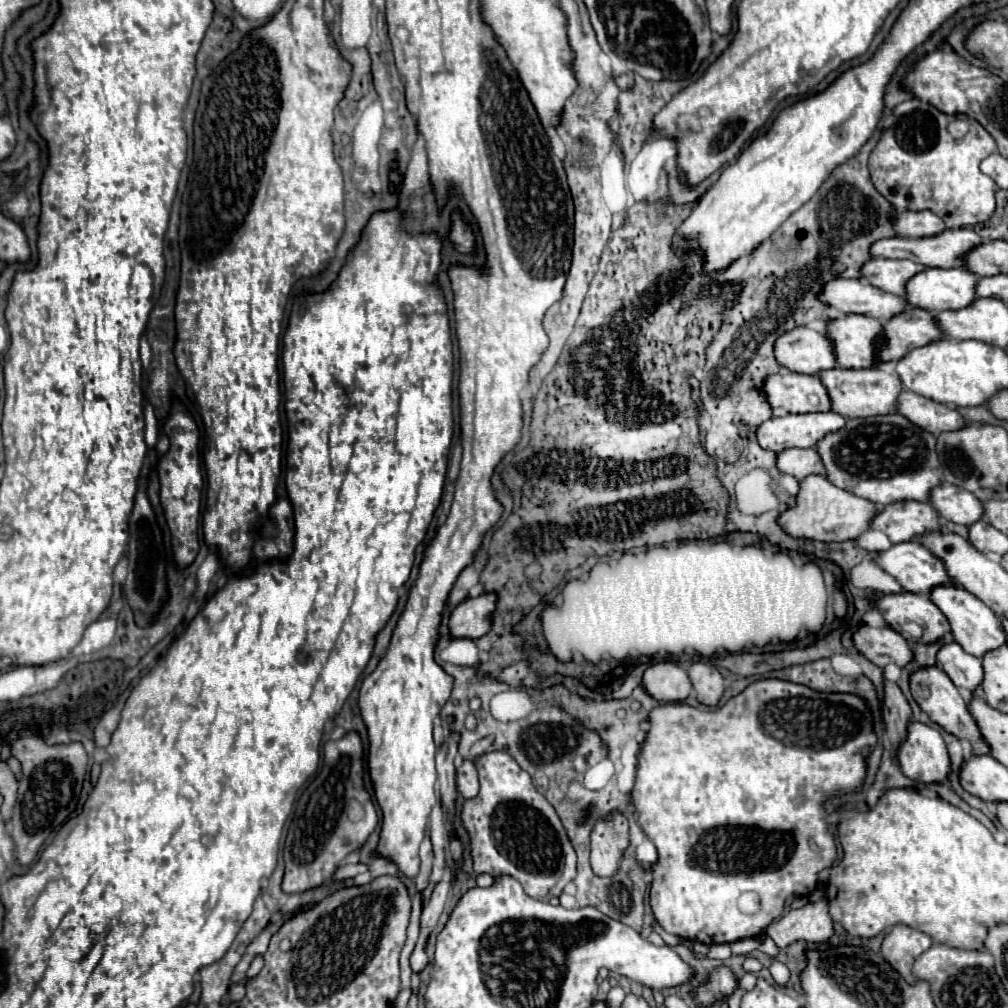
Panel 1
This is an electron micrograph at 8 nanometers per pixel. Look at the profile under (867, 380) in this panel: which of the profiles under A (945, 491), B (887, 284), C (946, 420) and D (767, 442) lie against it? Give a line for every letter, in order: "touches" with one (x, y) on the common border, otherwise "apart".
A: apart
B: apart
C: touches (900, 398)
D: touches (839, 413)

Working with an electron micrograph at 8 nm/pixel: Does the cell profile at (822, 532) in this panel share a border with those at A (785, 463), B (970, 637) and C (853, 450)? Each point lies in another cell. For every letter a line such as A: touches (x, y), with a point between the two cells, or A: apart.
A: touches (813, 474)
B: apart
C: touches (851, 492)

